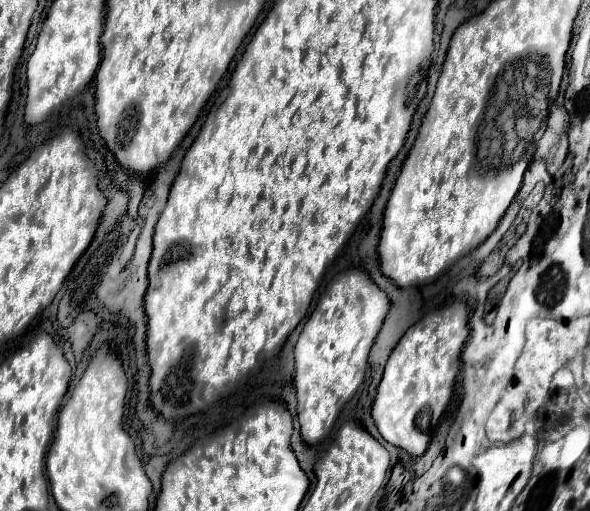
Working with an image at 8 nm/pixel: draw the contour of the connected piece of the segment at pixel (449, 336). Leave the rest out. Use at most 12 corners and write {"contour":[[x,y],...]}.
{"contour":[[467,305],[419,319],[371,411],[387,443],[425,453],[469,337]]}

